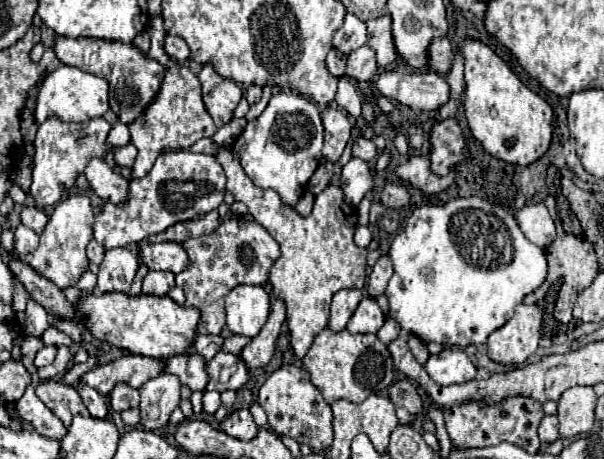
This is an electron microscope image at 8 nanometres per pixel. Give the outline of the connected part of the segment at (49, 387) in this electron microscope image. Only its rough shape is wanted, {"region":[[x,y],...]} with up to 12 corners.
{"region":[[55,379],[35,393],[63,421],[89,417],[77,389]]}

